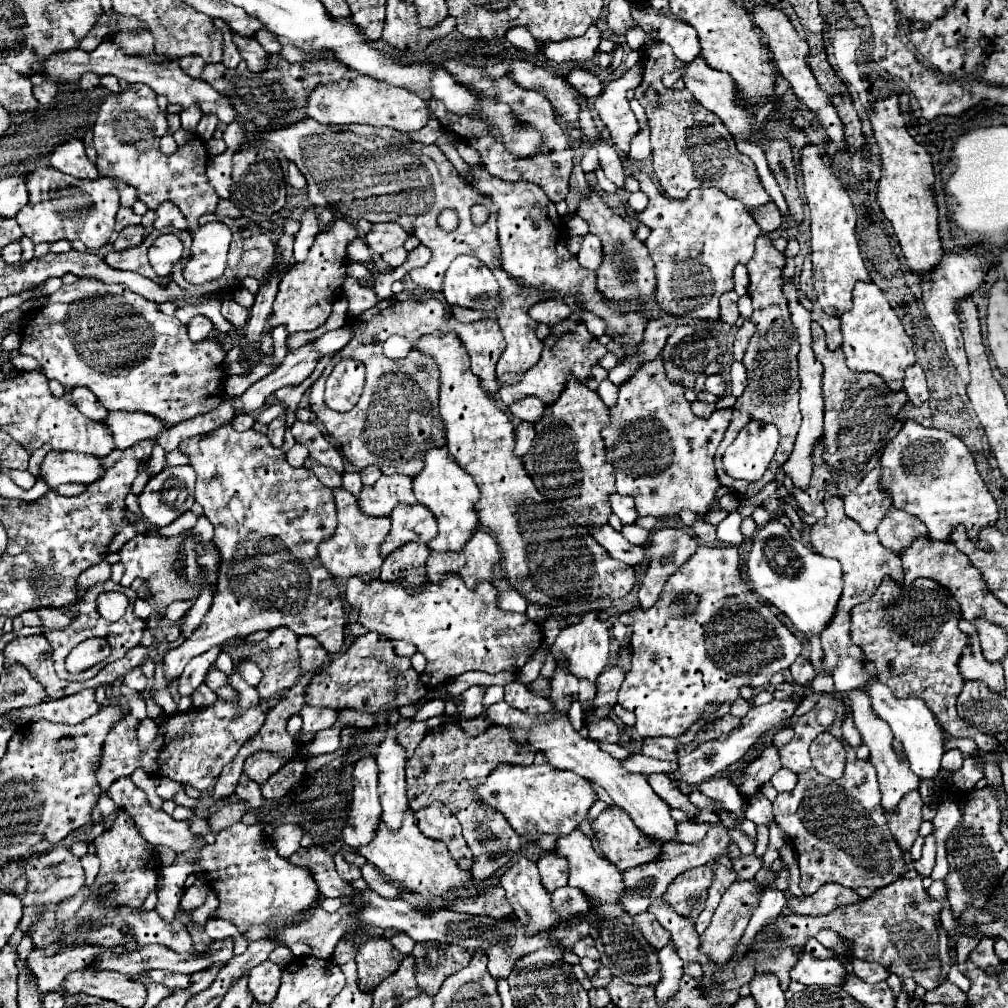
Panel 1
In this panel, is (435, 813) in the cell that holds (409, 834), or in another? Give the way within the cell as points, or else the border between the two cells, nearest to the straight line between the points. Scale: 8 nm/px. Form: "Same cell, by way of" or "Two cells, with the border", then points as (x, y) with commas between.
Two cells, with the border (413, 811), (415, 825), (422, 831), (422, 834), (425, 834), (428, 838), (444, 842), (451, 857), (463, 869), (471, 869)

